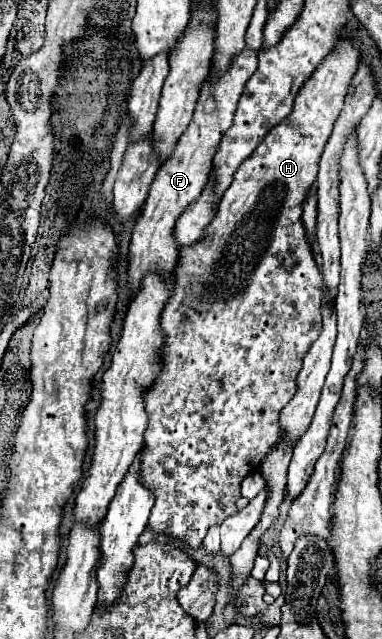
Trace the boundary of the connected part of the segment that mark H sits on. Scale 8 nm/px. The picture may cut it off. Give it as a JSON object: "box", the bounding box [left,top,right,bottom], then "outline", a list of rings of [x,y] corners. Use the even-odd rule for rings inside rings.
{"box":[140,37,360,547],"outline":[[[340,37],[336,41],[334,49],[322,59],[322,63],[316,67],[316,71],[310,75],[310,79],[306,79],[306,83],[298,91],[292,113],[286,119],[282,119],[276,127],[272,127],[272,131],[262,139],[262,143],[256,147],[256,151],[240,165],[240,169],[234,175],[232,185],[222,195],[218,213],[208,227],[208,235],[200,243],[194,243],[190,247],[184,247],[184,251],[180,251],[174,295],[162,313],[162,329],[166,333],[166,345],[162,349],[162,371],[160,371],[158,379],[154,381],[154,385],[144,395],[146,411],[148,411],[148,429],[146,429],[144,449],[142,449],[140,457],[142,457],[142,479],[146,481],[146,485],[152,489],[152,493],[156,497],[148,527],[154,533],[166,533],[174,539],[180,539],[180,541],[188,543],[190,547],[200,547],[202,539],[206,537],[206,531],[212,525],[220,525],[226,517],[236,515],[236,511],[238,511],[236,501],[240,499],[240,483],[246,475],[260,469],[264,455],[272,449],[272,443],[276,443],[276,439],[280,439],[280,411],[288,405],[288,401],[296,393],[296,375],[300,373],[302,359],[322,331],[322,311],[320,311],[322,279],[320,279],[320,269],[312,257],[312,249],[306,239],[304,225],[300,223],[300,215],[302,215],[302,203],[310,191],[310,185],[316,181],[320,155],[322,155],[324,145],[332,133],[332,127],[340,115],[340,107],[344,105],[344,97],[346,97],[350,79],[356,73],[358,61],[360,61],[360,49],[358,49],[358,45],[354,45],[354,39]]]}

